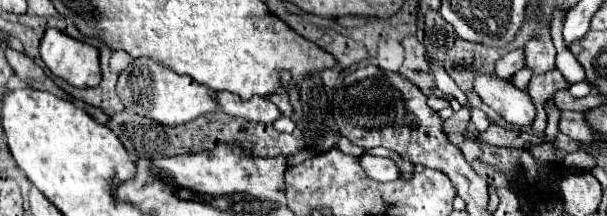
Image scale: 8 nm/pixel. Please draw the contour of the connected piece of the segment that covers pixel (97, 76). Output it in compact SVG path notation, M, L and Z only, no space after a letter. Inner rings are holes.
M54 27L40 41L40 57L56 77L74 87L96 87L102 79L98 49Z

